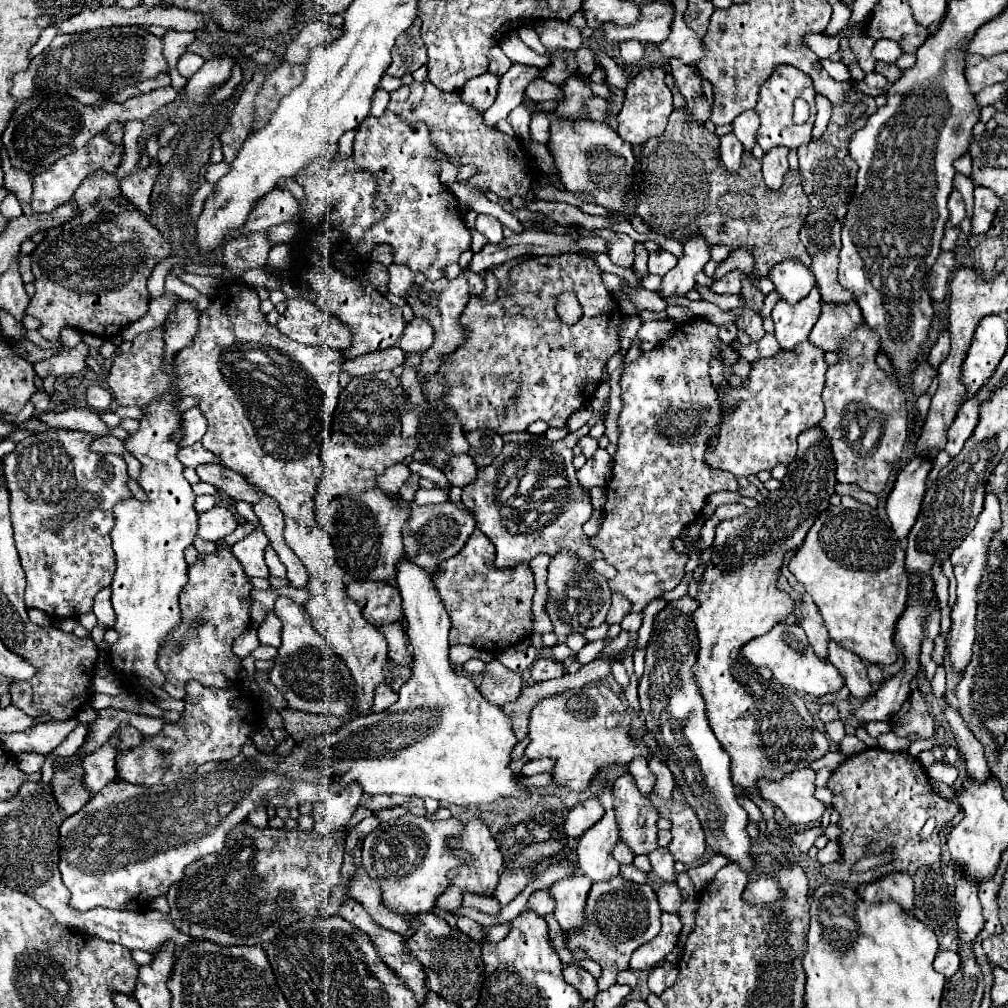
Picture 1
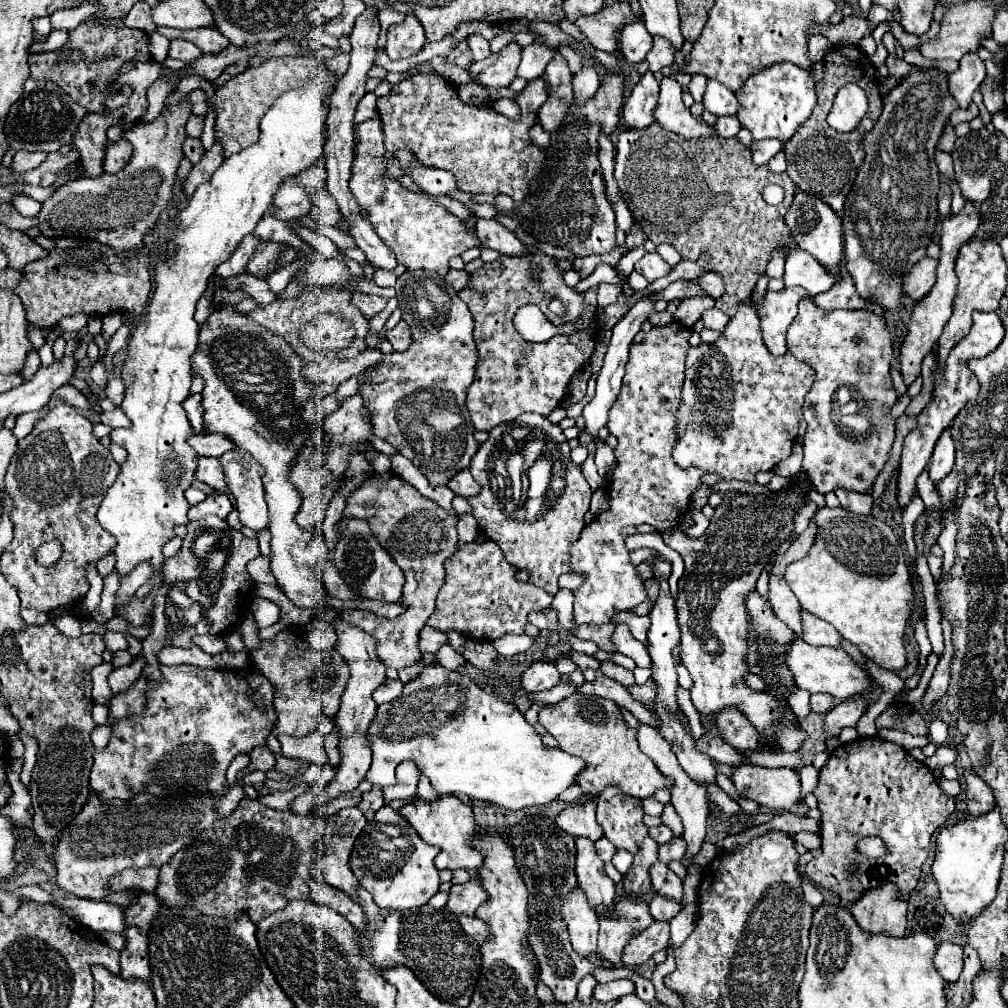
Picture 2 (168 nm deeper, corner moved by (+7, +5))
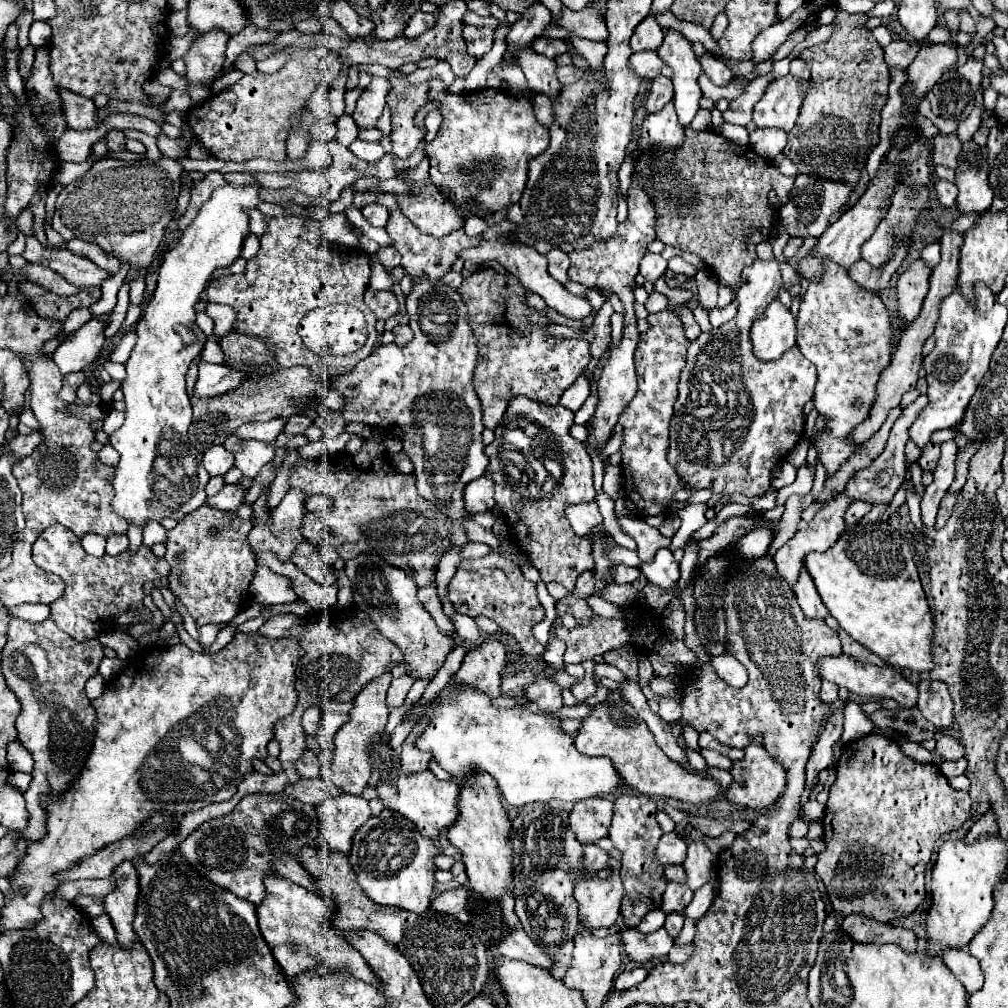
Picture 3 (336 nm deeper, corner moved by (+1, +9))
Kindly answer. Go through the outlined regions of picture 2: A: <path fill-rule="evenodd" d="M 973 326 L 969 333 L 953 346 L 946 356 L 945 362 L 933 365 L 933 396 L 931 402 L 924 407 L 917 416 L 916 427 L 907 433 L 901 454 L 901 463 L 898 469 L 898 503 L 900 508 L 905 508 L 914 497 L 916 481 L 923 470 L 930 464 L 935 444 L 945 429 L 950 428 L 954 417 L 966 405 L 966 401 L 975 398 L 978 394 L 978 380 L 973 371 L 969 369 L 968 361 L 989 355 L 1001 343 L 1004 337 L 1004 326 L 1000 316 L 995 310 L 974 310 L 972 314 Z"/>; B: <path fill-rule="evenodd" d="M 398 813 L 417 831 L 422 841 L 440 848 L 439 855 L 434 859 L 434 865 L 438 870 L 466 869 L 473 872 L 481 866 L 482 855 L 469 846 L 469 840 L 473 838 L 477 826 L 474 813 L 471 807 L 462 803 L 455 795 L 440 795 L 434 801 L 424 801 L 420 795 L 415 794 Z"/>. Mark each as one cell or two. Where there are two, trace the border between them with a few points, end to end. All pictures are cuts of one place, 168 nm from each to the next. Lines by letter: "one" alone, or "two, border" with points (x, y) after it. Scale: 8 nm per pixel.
A: one
B: one

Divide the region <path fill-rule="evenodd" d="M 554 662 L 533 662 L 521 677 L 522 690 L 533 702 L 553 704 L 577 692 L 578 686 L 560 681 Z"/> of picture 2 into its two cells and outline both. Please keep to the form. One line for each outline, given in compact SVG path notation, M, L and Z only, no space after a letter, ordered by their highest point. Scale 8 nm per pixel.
M533 662L521 677L522 690L528 694L551 690L560 682L561 676L554 662Z
M560 681L551 690L531 692L531 694L528 694L528 698L533 702L556 705L563 699L566 699L566 697L570 697L570 695L577 692L577 688L578 686L573 685L573 683L563 683L563 681Z

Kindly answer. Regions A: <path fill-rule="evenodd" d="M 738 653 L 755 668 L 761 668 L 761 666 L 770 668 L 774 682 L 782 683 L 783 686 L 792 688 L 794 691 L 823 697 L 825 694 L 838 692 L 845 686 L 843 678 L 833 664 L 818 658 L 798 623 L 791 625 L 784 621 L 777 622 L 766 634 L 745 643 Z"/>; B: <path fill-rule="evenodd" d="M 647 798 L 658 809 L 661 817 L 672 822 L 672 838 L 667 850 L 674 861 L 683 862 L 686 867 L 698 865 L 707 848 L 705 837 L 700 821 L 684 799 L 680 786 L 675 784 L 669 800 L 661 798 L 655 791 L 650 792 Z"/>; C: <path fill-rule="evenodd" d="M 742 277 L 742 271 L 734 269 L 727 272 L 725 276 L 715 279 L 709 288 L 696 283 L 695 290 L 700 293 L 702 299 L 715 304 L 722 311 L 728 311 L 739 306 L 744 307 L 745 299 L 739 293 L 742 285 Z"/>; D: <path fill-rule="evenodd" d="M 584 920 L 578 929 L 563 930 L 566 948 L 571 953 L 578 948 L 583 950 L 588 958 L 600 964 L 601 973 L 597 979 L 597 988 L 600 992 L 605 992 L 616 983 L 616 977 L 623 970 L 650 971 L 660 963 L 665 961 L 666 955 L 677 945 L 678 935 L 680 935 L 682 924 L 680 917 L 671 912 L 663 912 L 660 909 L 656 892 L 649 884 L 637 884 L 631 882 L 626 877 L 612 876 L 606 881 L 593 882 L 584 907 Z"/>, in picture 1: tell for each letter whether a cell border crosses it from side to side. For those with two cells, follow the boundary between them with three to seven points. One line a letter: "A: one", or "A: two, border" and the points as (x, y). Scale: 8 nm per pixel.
A: one
B: one
C: two, border (708, 289), (718, 294), (739, 293)
D: two, border (661, 911), (659, 931), (631, 954), (628, 963), (630, 967)

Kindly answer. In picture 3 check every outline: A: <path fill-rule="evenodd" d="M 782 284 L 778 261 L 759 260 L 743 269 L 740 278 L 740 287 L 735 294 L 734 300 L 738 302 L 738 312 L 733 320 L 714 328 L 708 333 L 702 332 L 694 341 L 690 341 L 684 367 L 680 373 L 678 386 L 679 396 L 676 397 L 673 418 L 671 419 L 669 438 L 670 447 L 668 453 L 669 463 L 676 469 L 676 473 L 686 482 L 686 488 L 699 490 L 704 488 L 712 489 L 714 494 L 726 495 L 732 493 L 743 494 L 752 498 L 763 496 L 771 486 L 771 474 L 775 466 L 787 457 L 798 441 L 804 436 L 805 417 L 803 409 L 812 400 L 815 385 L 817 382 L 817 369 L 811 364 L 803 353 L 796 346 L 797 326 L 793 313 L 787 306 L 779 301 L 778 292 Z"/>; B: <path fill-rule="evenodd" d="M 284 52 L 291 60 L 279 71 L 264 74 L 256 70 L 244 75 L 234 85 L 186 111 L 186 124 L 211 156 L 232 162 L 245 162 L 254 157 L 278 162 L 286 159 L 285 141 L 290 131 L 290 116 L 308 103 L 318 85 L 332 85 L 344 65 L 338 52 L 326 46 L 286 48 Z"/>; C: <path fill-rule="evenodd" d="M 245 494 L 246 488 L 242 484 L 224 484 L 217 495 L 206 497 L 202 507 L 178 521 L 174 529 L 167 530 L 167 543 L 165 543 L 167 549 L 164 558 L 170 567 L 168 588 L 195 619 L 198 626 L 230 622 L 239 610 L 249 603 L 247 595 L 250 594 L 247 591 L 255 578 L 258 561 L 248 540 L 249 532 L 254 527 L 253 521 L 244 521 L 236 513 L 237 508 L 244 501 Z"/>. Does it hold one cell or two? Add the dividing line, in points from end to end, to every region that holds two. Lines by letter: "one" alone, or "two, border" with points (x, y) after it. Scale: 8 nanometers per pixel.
A: two, border (777, 298), (750, 326), (752, 352), (761, 360), (772, 360), (795, 347)
B: one
C: two, border (203, 504), (219, 509), (235, 512)

